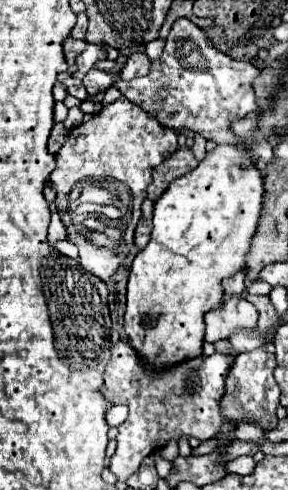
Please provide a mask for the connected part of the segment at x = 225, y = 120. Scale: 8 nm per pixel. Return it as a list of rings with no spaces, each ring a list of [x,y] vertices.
[[[182,17],[174,21],[164,53],[152,61],[150,73],[130,81],[116,81],[114,87],[120,89],[128,101],[142,107],[150,117],[158,119],[164,127],[198,131],[216,143],[234,143],[238,137],[230,131],[230,123],[256,109],[256,93],[252,83],[258,75],[260,69],[252,63],[234,61],[214,49],[206,33],[190,19]]]

